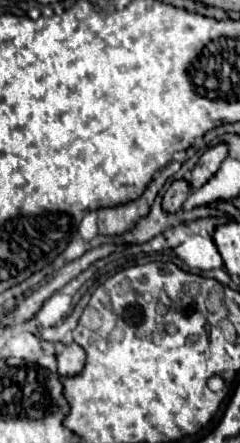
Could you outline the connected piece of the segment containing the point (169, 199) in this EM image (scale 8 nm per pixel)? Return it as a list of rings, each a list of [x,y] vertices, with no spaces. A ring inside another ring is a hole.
[[[183,179],[173,181],[171,187],[163,195],[163,211],[167,211],[167,213],[181,211],[181,205],[187,199],[187,195],[189,195],[189,183]]]

